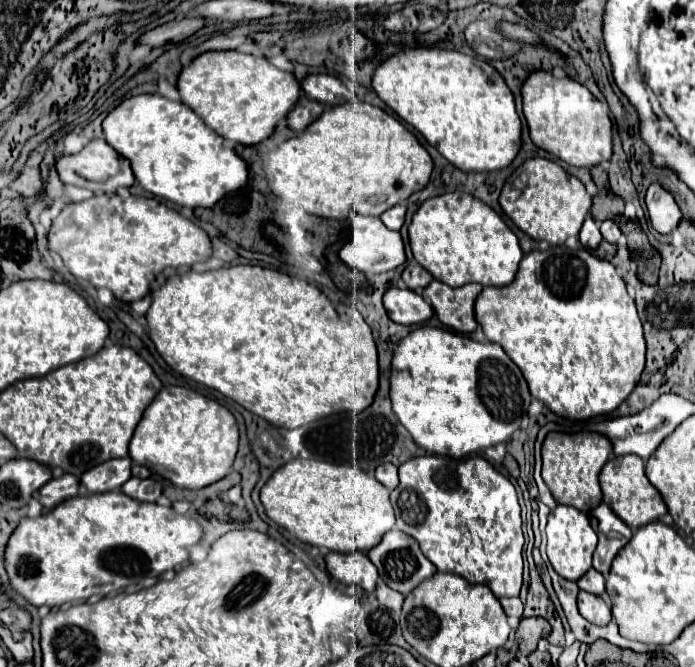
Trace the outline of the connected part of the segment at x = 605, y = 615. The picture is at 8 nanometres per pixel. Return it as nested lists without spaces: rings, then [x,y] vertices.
[[[586,591],[578,593],[578,609],[580,609],[580,615],[594,625],[606,625],[612,619],[610,605],[602,597]]]

